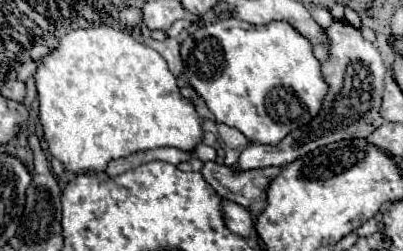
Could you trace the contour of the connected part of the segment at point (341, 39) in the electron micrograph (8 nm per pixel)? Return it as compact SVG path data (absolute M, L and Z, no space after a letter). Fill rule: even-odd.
M348 21L334 23L332 27L328 27L326 33L330 39L330 57L320 65L322 65L322 75L328 83L328 93L322 101L320 113L308 125L302 125L294 129L290 135L286 135L278 145L252 143L250 147L246 147L240 155L238 169L248 171L248 169L270 167L270 165L284 167L318 147L342 139L364 139L384 123L378 113L382 103L384 77L386 77L386 65L382 63L380 53Z

